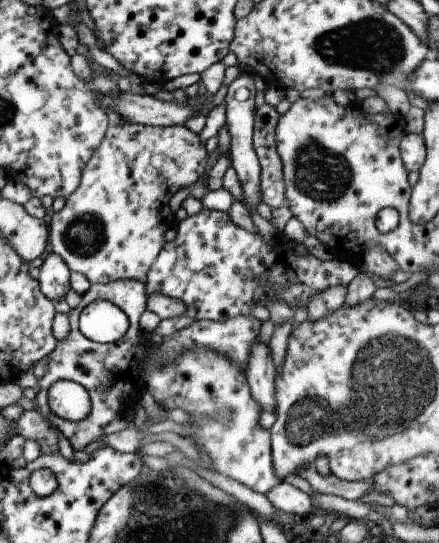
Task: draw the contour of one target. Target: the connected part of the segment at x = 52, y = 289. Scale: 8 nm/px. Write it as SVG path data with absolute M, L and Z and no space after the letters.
M47 251L43 255L37 275L37 283L41 293L55 303L60 301L69 290L69 268L63 263L63 260L58 255L51 251Z

